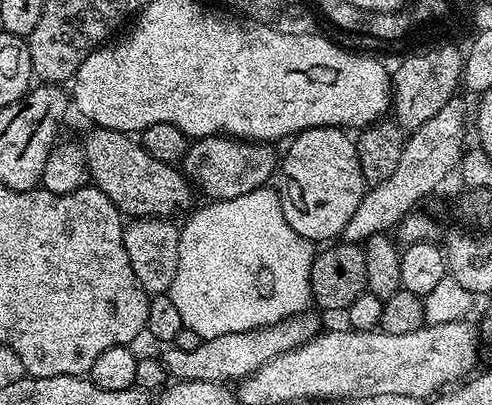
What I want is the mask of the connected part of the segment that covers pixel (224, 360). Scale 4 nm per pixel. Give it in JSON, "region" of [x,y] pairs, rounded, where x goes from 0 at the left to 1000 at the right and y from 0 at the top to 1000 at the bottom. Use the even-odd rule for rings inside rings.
{"region":[[[632,765],[591,778],[585,788],[565,793],[547,807],[526,807],[522,817],[500,822],[451,822],[451,832],[415,837],[402,862],[362,862],[354,852],[331,859],[333,906],[358,941],[427,941],[461,948],[463,936],[486,941],[512,926],[533,901],[573,872],[581,872],[626,847],[652,825],[650,788],[634,778]]]}

